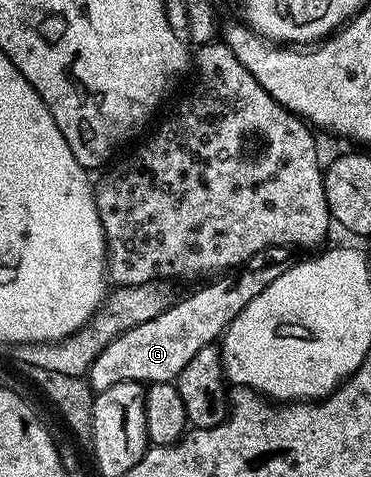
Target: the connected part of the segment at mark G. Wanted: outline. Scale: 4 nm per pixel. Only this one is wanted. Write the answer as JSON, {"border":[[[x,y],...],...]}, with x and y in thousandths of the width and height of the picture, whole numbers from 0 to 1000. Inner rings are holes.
{"border":[[[765,514],[720,518],[709,528],[677,535],[677,543],[636,568],[577,579],[571,583],[577,589],[566,597],[526,608],[512,623],[499,623],[491,631],[488,625],[469,629],[461,646],[439,652],[439,660],[418,660],[418,669],[396,669],[396,677],[375,677],[375,686],[353,686],[337,698],[321,700],[305,717],[278,730],[275,740],[245,761],[235,784],[240,809],[261,824],[275,824],[288,820],[288,811],[310,811],[310,803],[342,803],[345,799],[474,801],[493,769],[504,769],[504,761],[515,761],[515,753],[526,753],[534,736],[577,721],[604,700],[606,688],[644,660],[644,652],[655,652],[655,644],[666,644],[666,635],[677,635],[677,627],[687,627],[687,618],[698,618],[698,610],[709,610],[730,593],[741,593],[741,585],[752,585],[752,577],[763,577],[763,568],[774,568],[779,558],[792,553],[795,539],[779,530],[787,528]]]}

